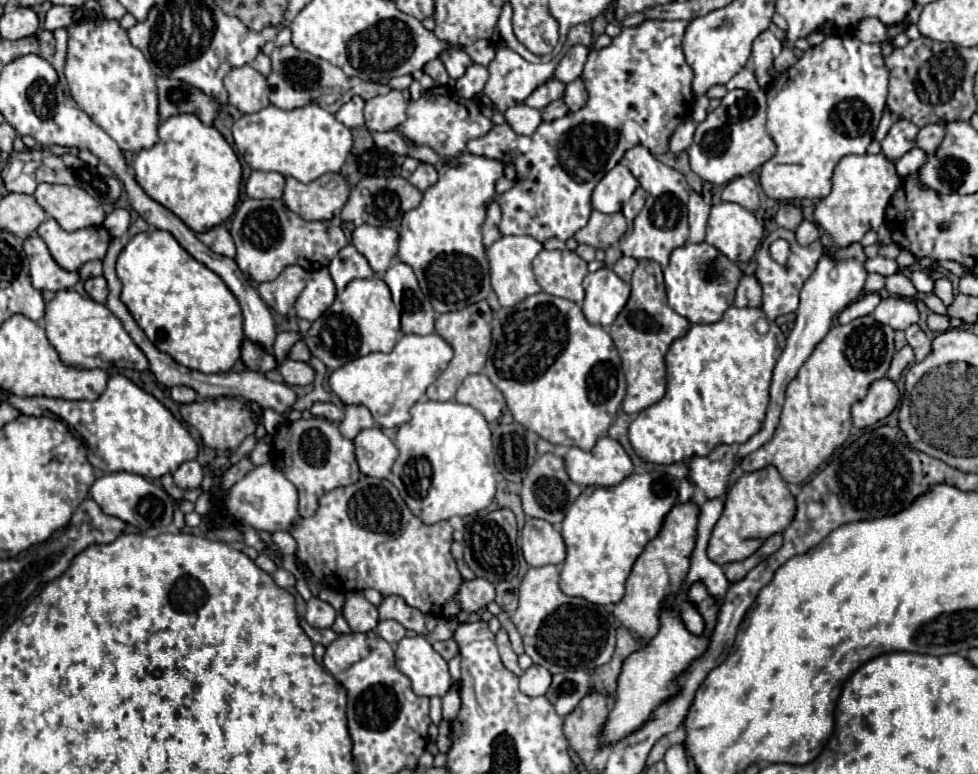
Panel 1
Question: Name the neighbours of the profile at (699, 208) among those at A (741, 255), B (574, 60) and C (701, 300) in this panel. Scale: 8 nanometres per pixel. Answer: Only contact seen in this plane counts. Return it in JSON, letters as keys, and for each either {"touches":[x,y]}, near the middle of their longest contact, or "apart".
{"A":{"touches":[706,223]},"B":"apart","C":{"touches":[695,243]}}

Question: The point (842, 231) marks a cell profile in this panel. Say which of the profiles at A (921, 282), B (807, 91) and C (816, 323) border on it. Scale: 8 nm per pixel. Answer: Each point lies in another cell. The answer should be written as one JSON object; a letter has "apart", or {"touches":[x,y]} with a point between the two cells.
{"A":"apart","B":{"touches":[832,173]},"C":{"touches":[847,246]}}

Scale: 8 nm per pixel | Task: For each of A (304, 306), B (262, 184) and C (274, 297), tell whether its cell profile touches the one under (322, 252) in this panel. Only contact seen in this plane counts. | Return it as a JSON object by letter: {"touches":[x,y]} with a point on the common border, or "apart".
{"A":{"touches":[320,268]},"B":{"touches":[262,198]},"C":{"touches":[282,270]}}

